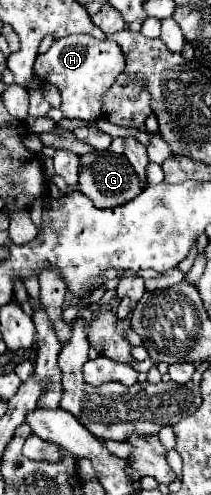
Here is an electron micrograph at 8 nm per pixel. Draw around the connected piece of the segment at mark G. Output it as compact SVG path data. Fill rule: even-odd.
M90 151L86 155L80 155L80 191L94 203L98 209L110 209L124 205L132 201L136 195L140 195L138 175L128 163L124 155L116 155L112 151Z

